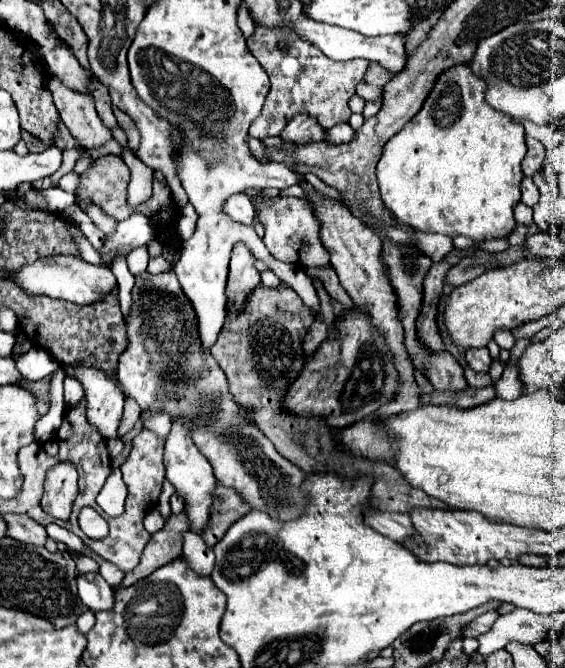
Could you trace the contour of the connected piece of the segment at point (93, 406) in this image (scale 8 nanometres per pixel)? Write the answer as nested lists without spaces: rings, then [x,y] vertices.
[[[65,368],[67,376],[75,376],[81,380],[87,398],[87,418],[103,432],[105,438],[121,438],[119,422],[123,414],[123,394],[113,384],[113,380],[105,378],[103,372],[95,368]]]

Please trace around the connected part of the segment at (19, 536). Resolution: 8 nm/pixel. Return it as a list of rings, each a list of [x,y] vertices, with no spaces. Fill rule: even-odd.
[[[5,514],[7,520],[7,536],[15,538],[25,544],[35,544],[35,546],[45,546],[47,542],[47,532],[41,524],[35,524],[29,516],[23,514]]]

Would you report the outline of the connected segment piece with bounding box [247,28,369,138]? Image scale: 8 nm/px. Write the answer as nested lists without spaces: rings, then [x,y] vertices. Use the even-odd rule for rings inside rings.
[[[255,28],[255,34],[247,40],[251,54],[259,60],[271,80],[271,90],[267,94],[263,112],[251,124],[249,134],[253,138],[265,136],[281,136],[287,120],[295,114],[311,114],[325,128],[333,128],[337,124],[349,122],[349,98],[355,94],[355,86],[363,80],[363,74],[369,66],[369,60],[355,58],[349,62],[333,62],[319,48],[299,40],[299,36],[287,28],[283,30],[267,30]],[[285,44],[285,50],[279,48]]]

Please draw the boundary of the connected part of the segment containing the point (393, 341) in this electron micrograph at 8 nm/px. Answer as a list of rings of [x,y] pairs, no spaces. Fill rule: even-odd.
[[[303,180],[301,188],[307,192],[307,200],[311,202],[315,216],[321,224],[321,230],[319,230],[321,242],[331,256],[331,264],[337,270],[341,286],[347,290],[347,294],[353,298],[353,302],[359,308],[363,308],[371,314],[373,324],[385,334],[387,346],[395,354],[395,364],[399,364],[399,372],[403,372],[403,392],[399,392],[399,396],[395,396],[395,400],[391,404],[387,404],[387,408],[379,408],[379,412],[375,412],[375,416],[387,418],[387,416],[417,408],[419,406],[419,396],[415,396],[417,384],[413,380],[413,366],[411,366],[407,350],[403,346],[403,326],[397,318],[397,300],[395,300],[395,294],[393,294],[389,280],[383,274],[385,268],[379,260],[381,238],[373,230],[369,230],[357,216],[353,216],[353,212],[347,206],[343,206],[341,200],[335,200],[329,196],[319,196],[317,190],[307,180]]]

